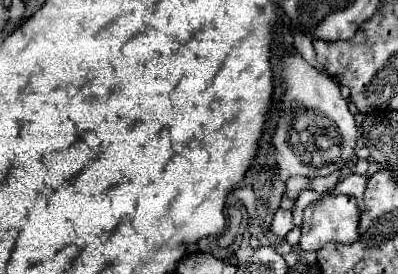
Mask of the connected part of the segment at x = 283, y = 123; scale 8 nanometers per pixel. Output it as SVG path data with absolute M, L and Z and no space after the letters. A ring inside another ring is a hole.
M300 55L284 57L284 81L286 91L282 95L282 103L278 103L278 127L272 137L276 147L276 161L280 173L273 181L270 192L270 207L262 227L270 227L274 211L280 207L280 202L286 191L286 182L292 175L324 177L342 169L352 157L356 147L356 121L348 111L344 97L340 95L338 85L330 79L328 73L312 69Z

